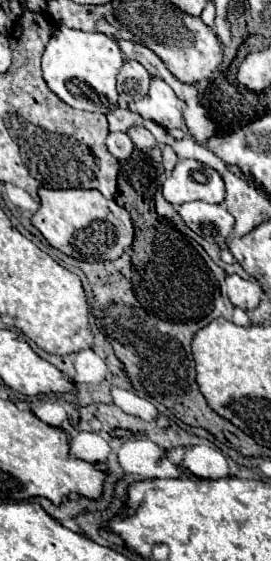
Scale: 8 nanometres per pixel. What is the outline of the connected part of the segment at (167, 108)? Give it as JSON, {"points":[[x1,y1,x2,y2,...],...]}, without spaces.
{"points":[[152,78,148,94,142,100,134,102,130,110,138,112,142,118,154,120,164,128,180,128,184,122,182,100,162,78]]}

